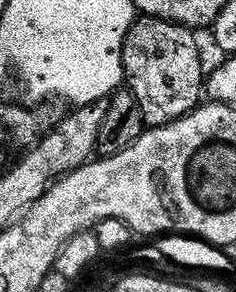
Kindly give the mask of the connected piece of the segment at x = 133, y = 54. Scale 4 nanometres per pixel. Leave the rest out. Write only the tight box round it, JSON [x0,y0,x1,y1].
[125,16,207,129]

